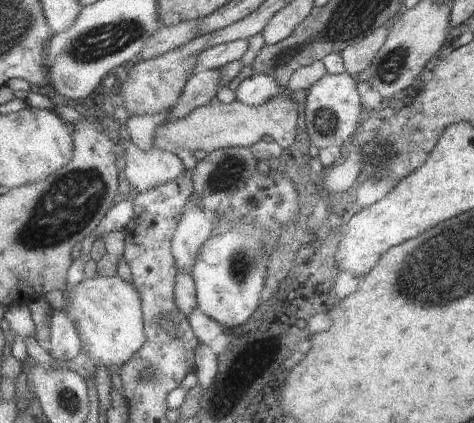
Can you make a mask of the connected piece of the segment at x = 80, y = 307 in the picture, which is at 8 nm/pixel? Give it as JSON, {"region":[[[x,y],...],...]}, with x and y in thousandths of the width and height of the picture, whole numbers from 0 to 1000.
{"region":[[[257,652],[241,655],[196,655],[186,662],[177,657],[167,671],[156,678],[139,704],[139,719],[127,730],[129,738],[141,738],[167,785],[167,794],[173,799],[173,820],[184,832],[188,851],[200,870],[217,868],[232,887],[236,882],[253,882],[255,872],[291,827],[302,823],[302,816],[310,809],[310,790],[304,766],[304,742],[300,730],[300,697],[291,688],[291,681],[259,662]]]}

